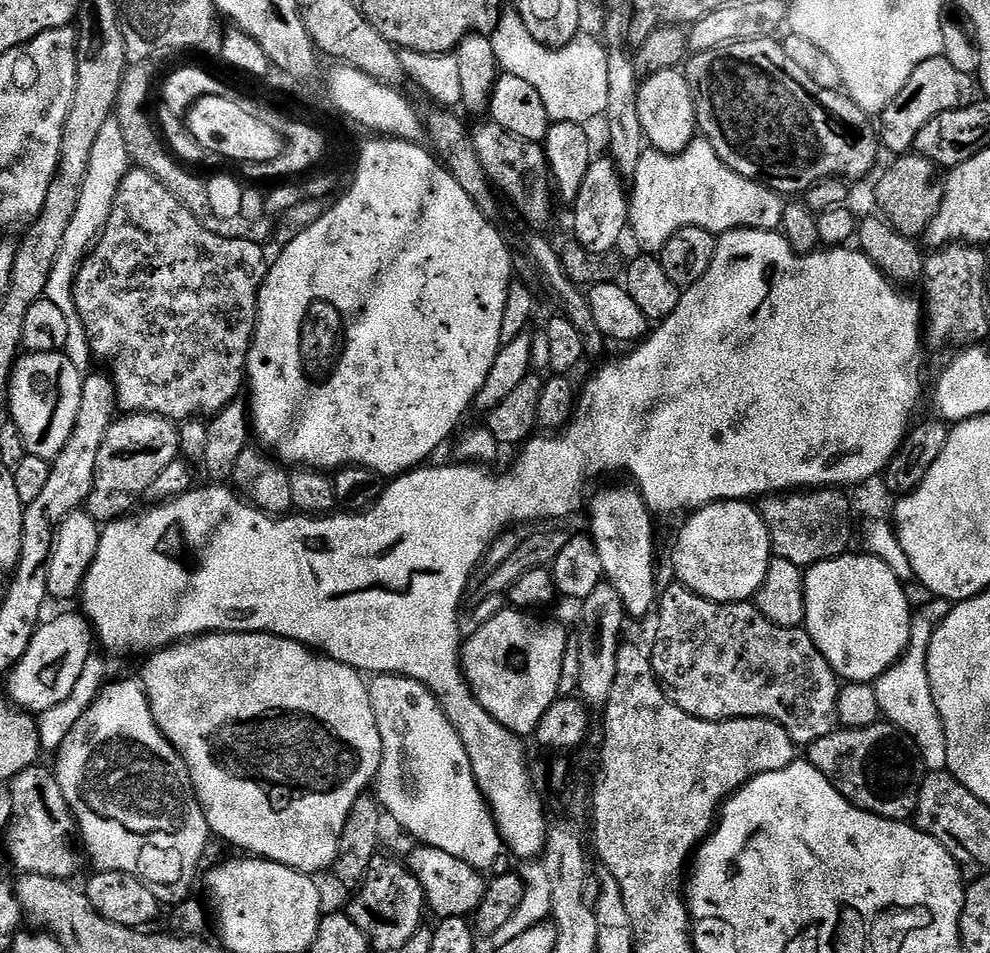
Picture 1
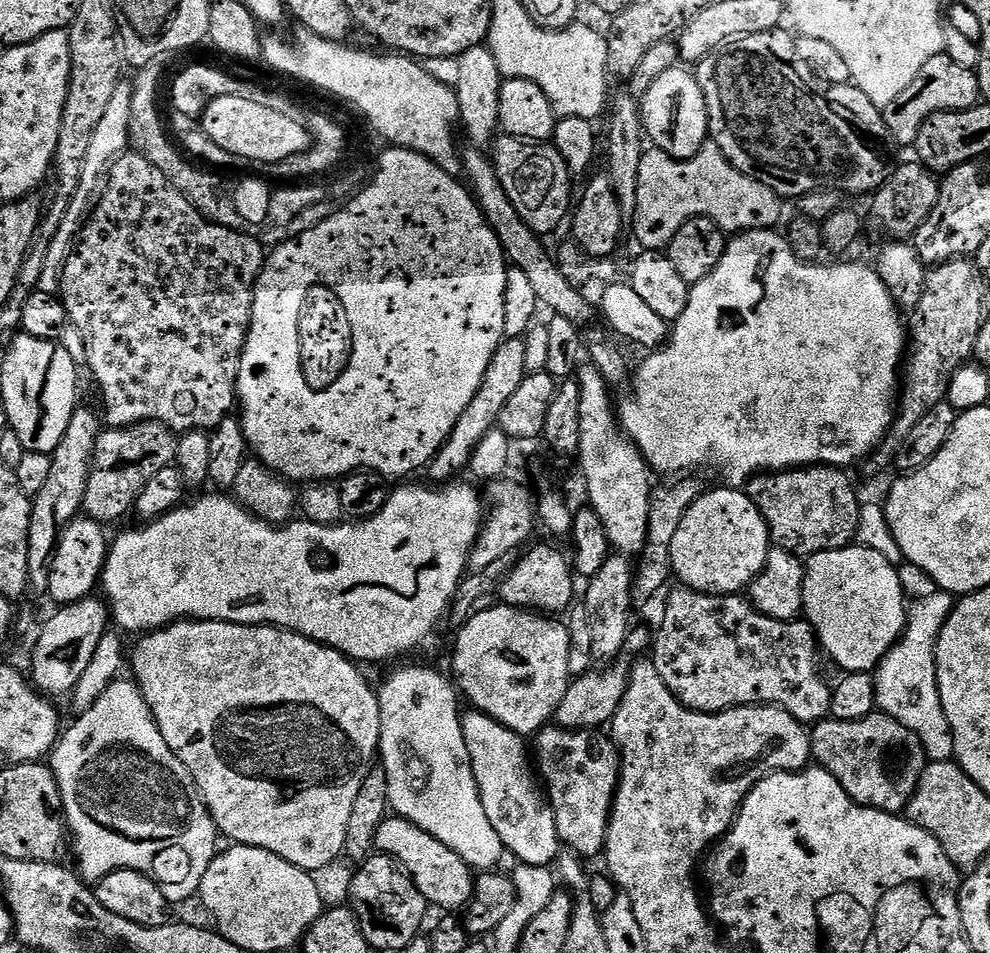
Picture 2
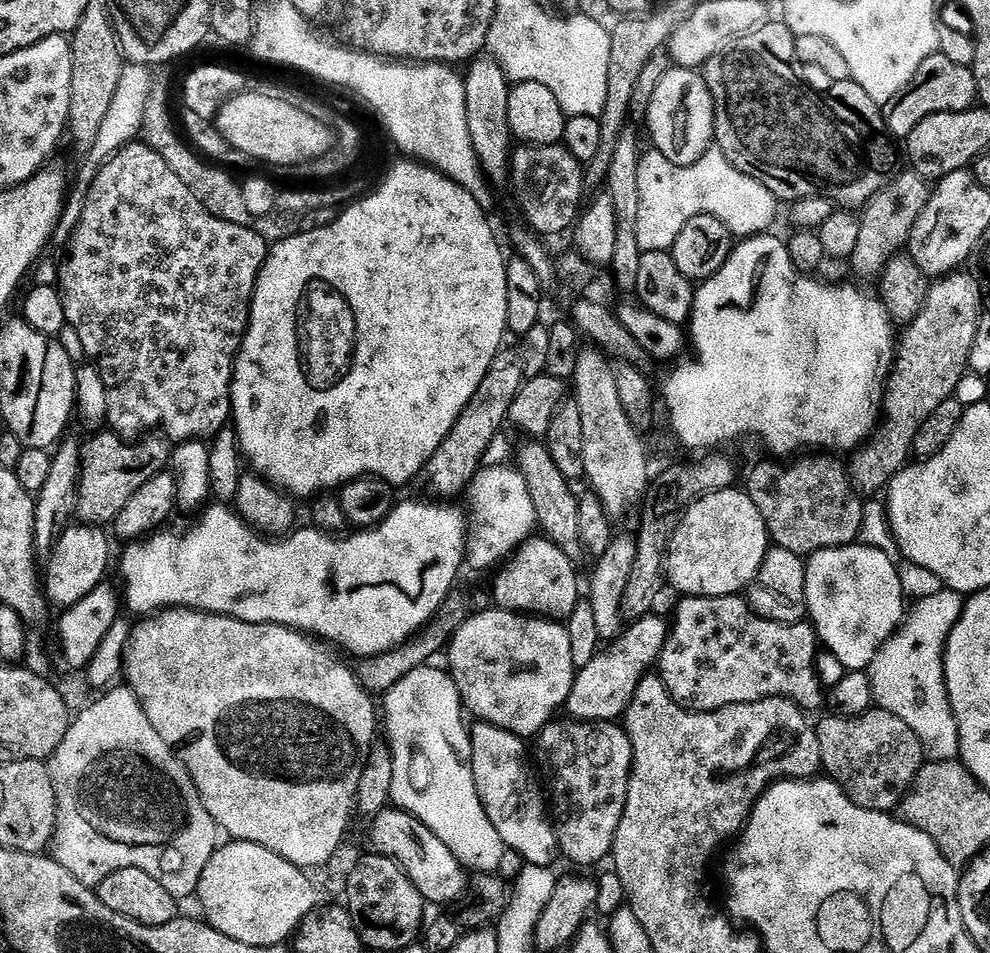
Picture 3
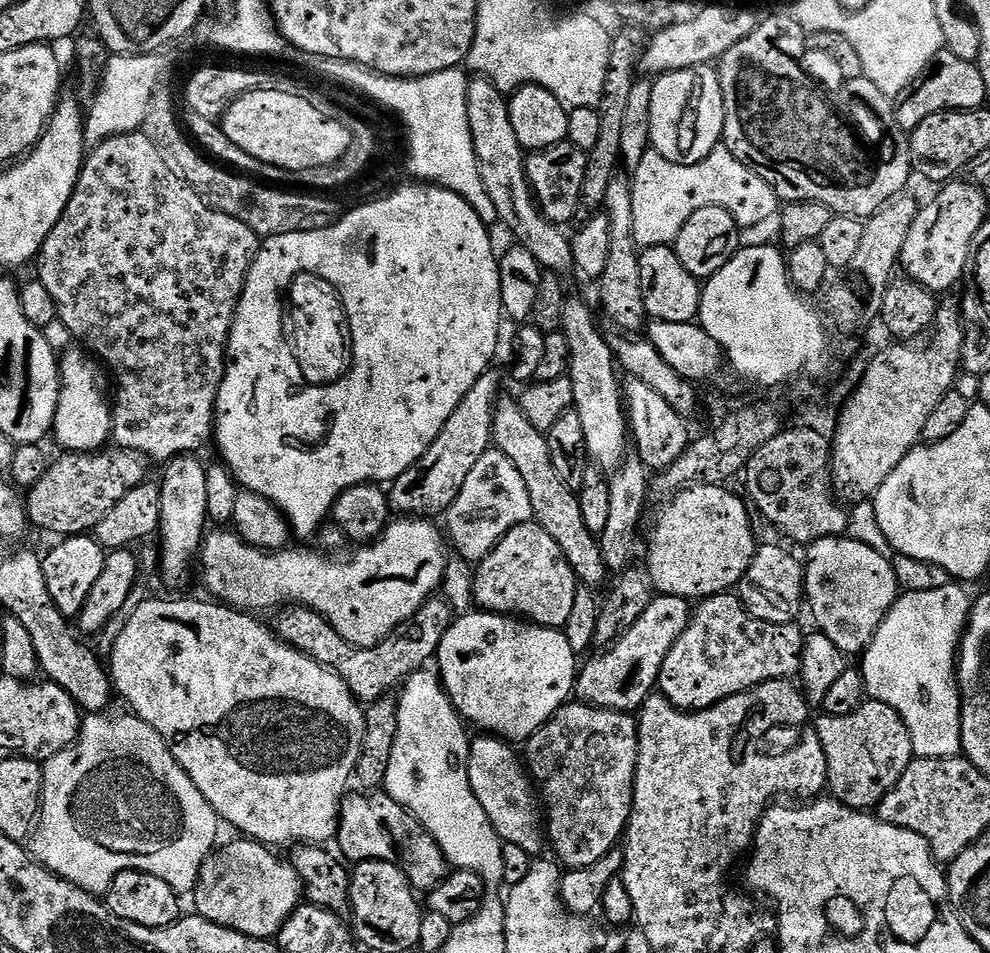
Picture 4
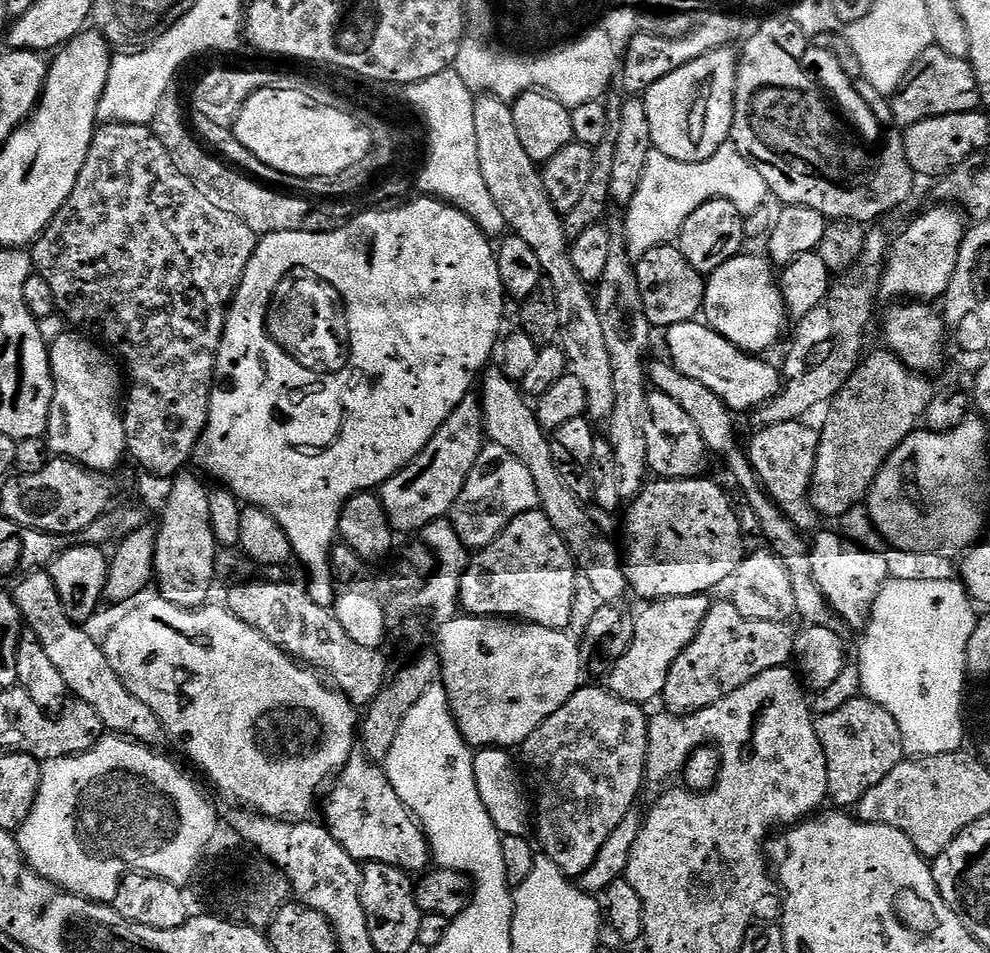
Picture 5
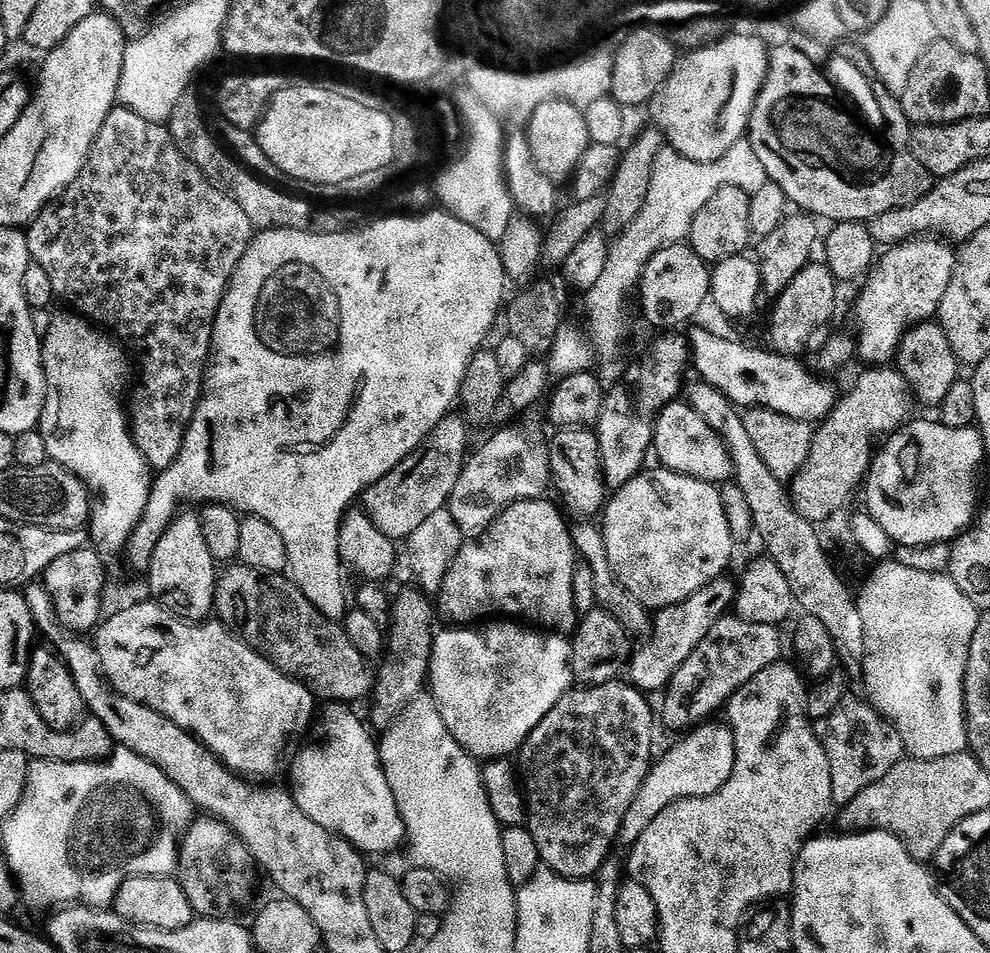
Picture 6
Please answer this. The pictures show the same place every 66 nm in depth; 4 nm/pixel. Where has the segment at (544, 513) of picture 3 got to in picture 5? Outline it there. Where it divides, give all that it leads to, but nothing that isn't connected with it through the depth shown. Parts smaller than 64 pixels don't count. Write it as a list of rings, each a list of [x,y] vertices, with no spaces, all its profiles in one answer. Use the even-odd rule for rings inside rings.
[[[492,366],[483,373],[479,381],[478,395],[484,411],[485,437],[491,443],[502,446],[505,453],[517,456],[527,470],[530,470],[540,499],[539,511],[544,512],[546,518],[550,518],[554,530],[558,530],[558,534],[566,542],[579,575],[588,579],[597,601],[605,604],[620,602],[620,599],[630,592],[621,553],[616,553],[616,548],[606,533],[596,529],[591,514],[584,509],[585,501],[573,494],[570,486],[566,486],[554,462],[549,433],[545,432],[538,422],[533,405],[526,399],[521,385],[508,378],[500,366]]]

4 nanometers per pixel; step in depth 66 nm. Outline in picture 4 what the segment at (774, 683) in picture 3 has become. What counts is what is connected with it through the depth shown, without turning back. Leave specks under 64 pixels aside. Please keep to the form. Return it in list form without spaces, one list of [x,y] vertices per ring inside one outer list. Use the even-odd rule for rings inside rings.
[[[739,595],[709,596],[695,605],[692,621],[682,630],[682,638],[674,642],[666,662],[662,662],[659,691],[681,712],[701,712],[739,692],[748,692],[766,680],[792,678],[800,671],[804,654],[805,633],[800,633],[799,623],[775,624],[754,618],[745,610]]]

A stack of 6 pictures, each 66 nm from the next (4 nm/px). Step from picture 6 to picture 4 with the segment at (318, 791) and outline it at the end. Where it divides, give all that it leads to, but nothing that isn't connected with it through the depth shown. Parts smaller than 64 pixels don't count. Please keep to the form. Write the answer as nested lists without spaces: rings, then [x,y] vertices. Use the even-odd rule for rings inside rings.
[[[383,791],[360,794],[364,796],[352,795],[345,795],[344,801],[340,803],[340,823],[334,837],[335,843],[340,843],[339,851],[343,859],[348,862],[385,860],[398,864],[413,888],[437,888],[448,875],[450,865],[438,842],[422,827],[419,820]]]

